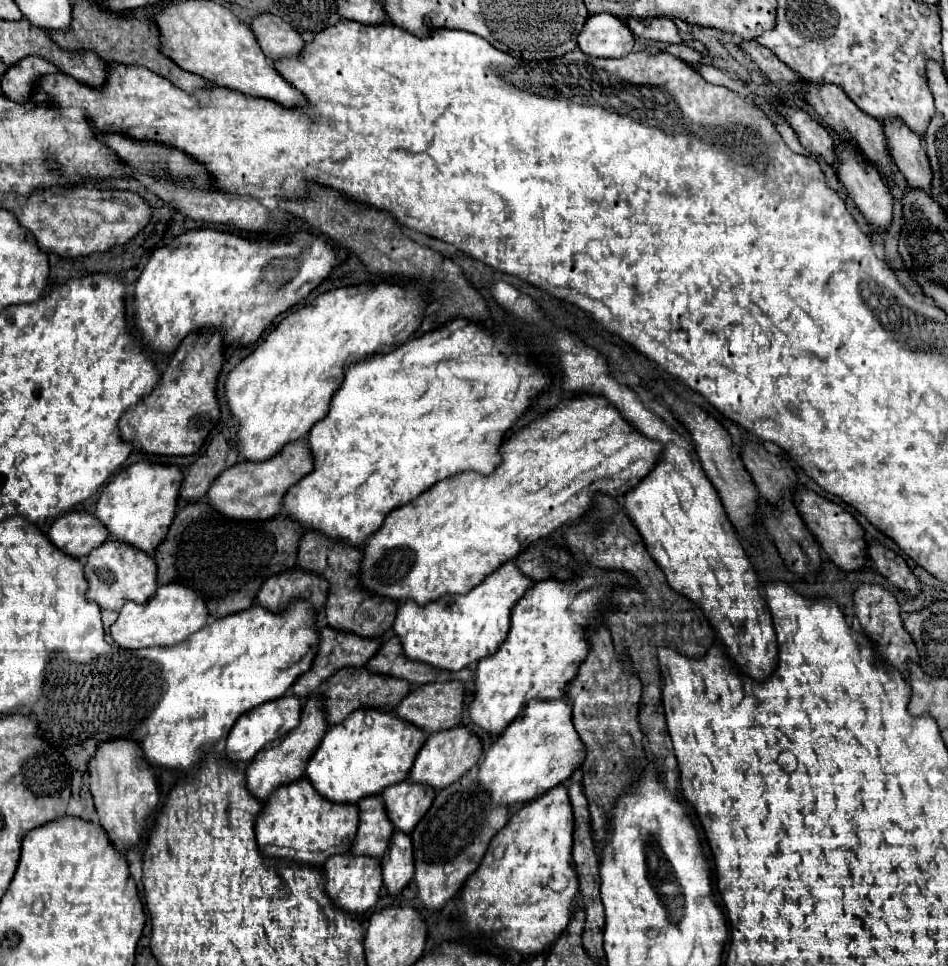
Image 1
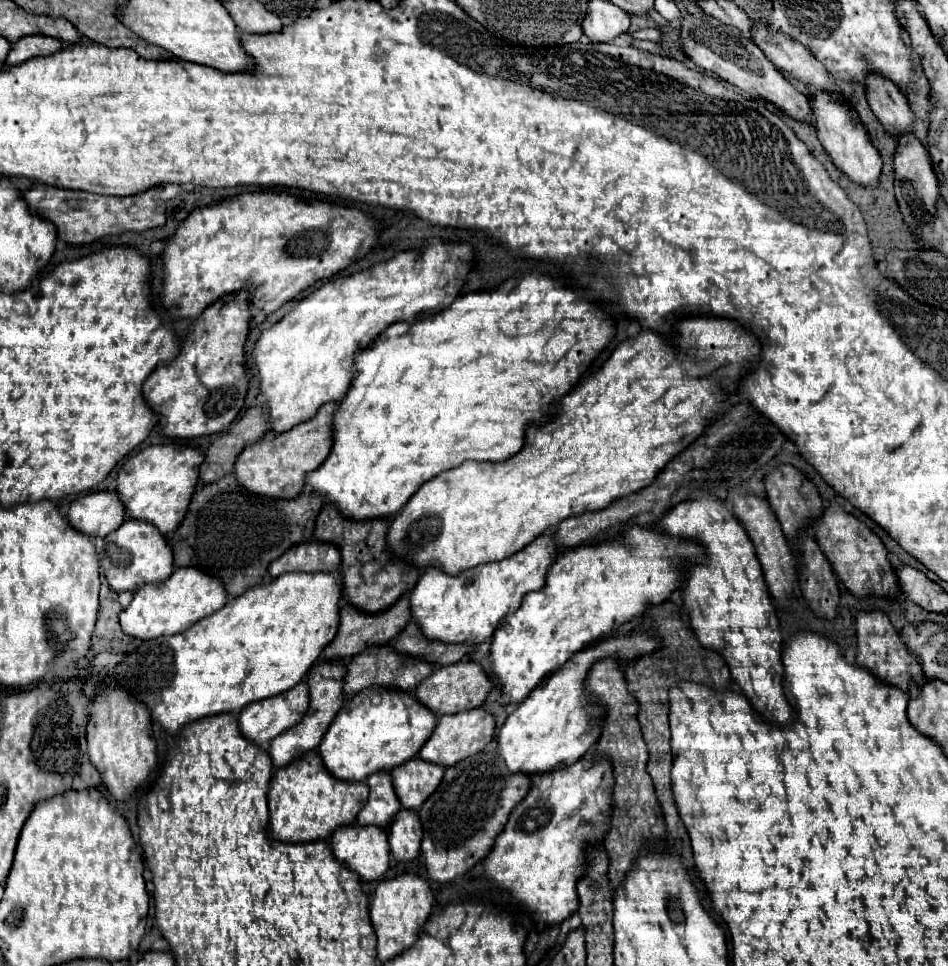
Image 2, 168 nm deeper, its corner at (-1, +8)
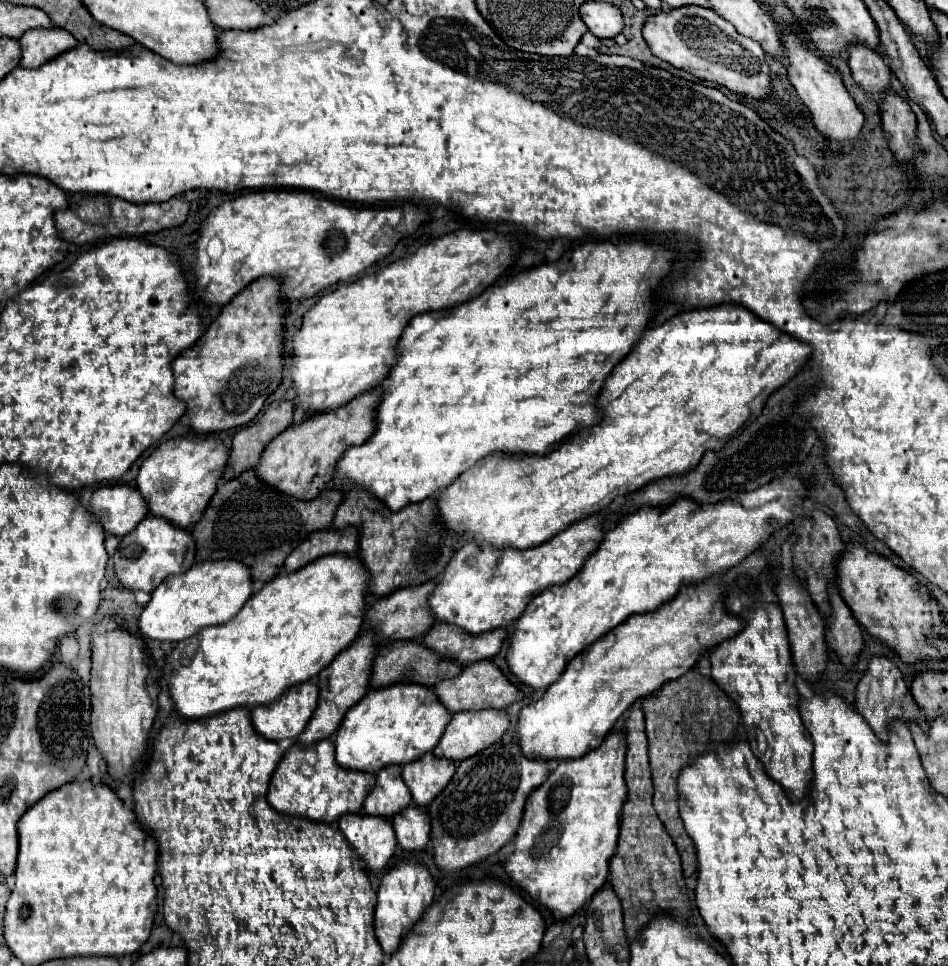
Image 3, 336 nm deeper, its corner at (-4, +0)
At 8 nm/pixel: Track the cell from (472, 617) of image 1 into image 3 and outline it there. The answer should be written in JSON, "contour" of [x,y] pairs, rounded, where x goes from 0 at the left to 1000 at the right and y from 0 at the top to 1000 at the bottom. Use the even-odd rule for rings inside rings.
{"contour":[[[621,534],[619,538],[602,542],[571,565],[554,571],[545,571],[541,567],[520,571],[516,563],[491,561],[467,590],[457,615],[453,617],[453,629],[459,642],[482,646],[499,658],[522,650],[537,650],[566,613],[579,607],[590,607],[600,600],[600,596],[607,596],[617,576],[628,571],[634,559],[634,542],[630,542],[630,534]]]}

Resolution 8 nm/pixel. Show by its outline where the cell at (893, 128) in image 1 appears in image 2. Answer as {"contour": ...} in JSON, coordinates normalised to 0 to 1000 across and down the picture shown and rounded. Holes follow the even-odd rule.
{"contour":[[[918,79],[911,91],[920,116],[926,120],[937,139],[951,141],[962,137],[964,118],[954,97],[949,95],[949,91],[945,91],[941,83],[935,83],[932,79]]]}

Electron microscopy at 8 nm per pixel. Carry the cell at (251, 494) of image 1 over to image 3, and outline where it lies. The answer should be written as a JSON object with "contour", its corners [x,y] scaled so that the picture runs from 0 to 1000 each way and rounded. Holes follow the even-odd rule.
{"contour":[[[398,402],[372,412],[368,418],[351,427],[332,429],[330,433],[320,435],[315,441],[303,443],[296,447],[296,451],[288,453],[286,460],[280,462],[269,484],[271,493],[282,503],[303,513],[313,518],[330,518],[351,495],[351,484],[364,466],[372,460],[381,460],[381,455],[387,455],[389,447],[393,447],[393,435],[389,435],[393,414],[398,414]]]}

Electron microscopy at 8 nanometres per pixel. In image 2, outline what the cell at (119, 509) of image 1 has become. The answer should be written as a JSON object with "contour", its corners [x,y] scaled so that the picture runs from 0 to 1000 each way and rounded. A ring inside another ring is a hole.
{"contour":[[[167,460],[148,466],[137,472],[137,484],[129,484],[124,491],[124,511],[133,524],[133,532],[160,540],[171,553],[188,547],[196,534],[196,526],[203,518],[205,505],[209,501],[209,484],[215,476],[215,468],[207,462],[190,460]]]}

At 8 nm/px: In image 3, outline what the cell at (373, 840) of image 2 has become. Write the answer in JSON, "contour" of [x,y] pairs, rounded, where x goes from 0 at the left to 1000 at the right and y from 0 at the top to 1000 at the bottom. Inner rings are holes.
{"contour":[[[364,843],[358,849],[358,859],[393,905],[400,905],[417,882],[412,849],[398,849],[398,845],[385,843]]]}

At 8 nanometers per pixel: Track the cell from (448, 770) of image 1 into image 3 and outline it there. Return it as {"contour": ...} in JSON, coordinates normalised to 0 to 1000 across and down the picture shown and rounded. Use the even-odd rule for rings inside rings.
{"contour":[[[505,735],[505,737],[486,737],[486,739],[478,739],[476,747],[472,749],[463,770],[459,772],[457,781],[461,785],[472,785],[478,789],[486,789],[497,785],[503,778],[509,778],[512,774],[516,774],[518,770],[522,770],[533,756],[537,754],[537,741],[533,735]]]}

